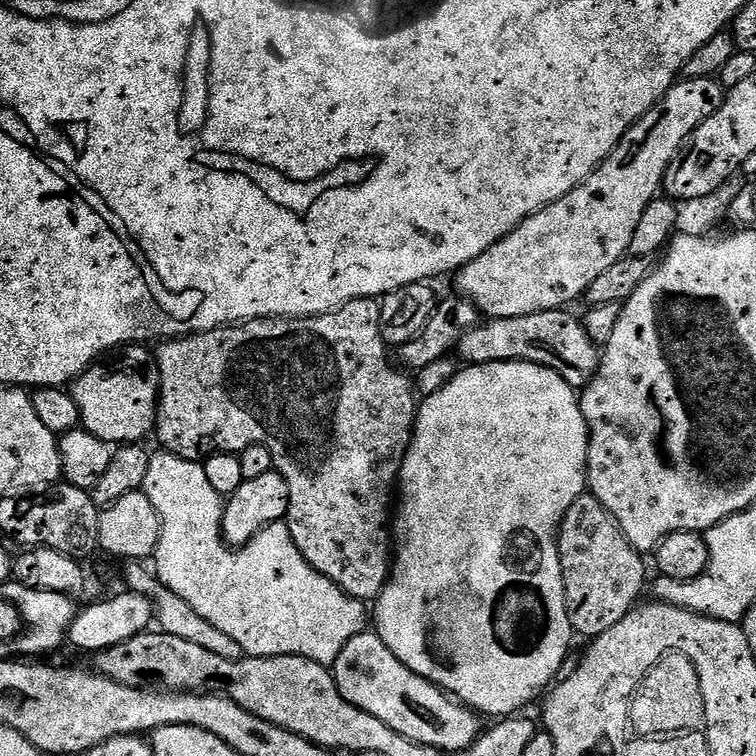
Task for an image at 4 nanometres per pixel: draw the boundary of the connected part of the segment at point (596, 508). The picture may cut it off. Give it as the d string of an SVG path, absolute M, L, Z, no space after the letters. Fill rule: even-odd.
M590 494L579 496L566 510L558 537L560 565L564 579L566 610L573 633L587 638L606 634L636 607L644 592L645 557L636 551L616 525L616 520ZM640 596L640 597L639 597Z

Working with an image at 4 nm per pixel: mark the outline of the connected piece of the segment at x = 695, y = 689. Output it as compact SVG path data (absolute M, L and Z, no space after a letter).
M665 653L647 675L641 677L628 709L629 727L635 729L634 732L641 737L650 737L653 733L665 731L699 729L705 721L705 702L697 668L685 655Z

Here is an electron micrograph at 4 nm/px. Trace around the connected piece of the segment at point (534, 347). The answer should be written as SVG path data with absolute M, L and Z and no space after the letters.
M555 308L549 312L539 312L529 316L519 316L518 318L492 318L488 324L477 323L467 329L458 345L459 359L465 365L489 364L490 362L510 362L511 360L525 360L538 366L546 366L554 370L571 388L583 390L588 383L596 377L596 372L600 369L601 349L595 344L590 336L586 334L583 323L571 316L571 311Z

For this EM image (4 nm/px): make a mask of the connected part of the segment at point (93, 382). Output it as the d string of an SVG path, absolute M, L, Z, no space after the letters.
M143 343L126 344L122 349L124 357L120 360L120 368L107 368L104 362L97 362L77 376L70 385L74 402L78 402L78 414L83 428L94 438L102 438L102 442L110 442L113 446L122 444L139 444L153 435L156 426L156 402L160 398L160 375L151 351L147 352Z

